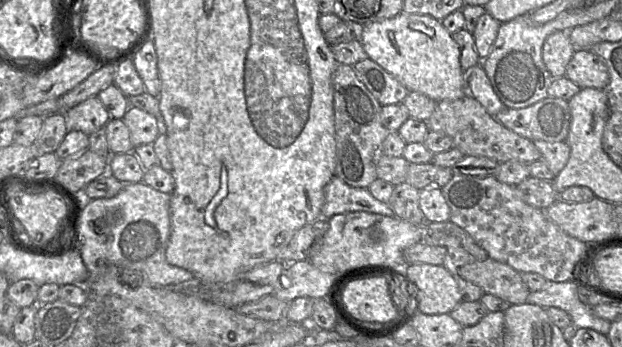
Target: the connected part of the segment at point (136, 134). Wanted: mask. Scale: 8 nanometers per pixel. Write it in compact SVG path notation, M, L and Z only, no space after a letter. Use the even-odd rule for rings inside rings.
M130 106L123 121L130 131L133 150L140 145L153 144L159 135L156 117L139 108Z

